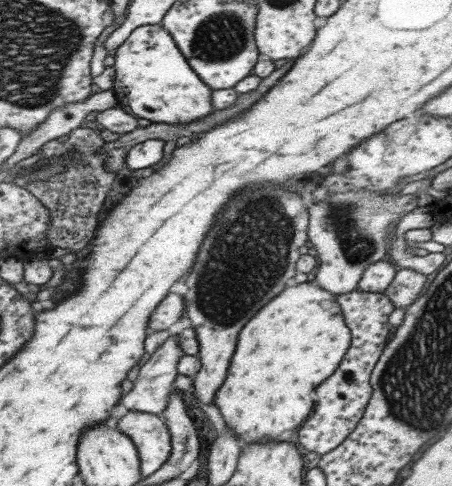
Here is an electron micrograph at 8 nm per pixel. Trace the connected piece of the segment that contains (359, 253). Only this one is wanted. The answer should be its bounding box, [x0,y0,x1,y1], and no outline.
[309,190,417,294]

